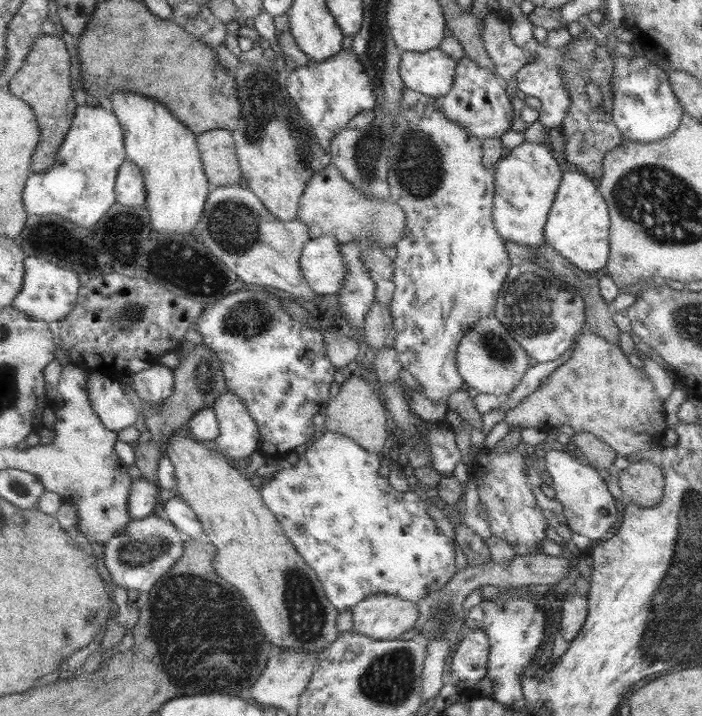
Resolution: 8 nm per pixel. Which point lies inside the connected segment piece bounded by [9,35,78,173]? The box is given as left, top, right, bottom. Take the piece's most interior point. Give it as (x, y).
(44, 81)

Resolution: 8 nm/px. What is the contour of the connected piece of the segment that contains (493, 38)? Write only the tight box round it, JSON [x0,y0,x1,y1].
[482,14,537,82]

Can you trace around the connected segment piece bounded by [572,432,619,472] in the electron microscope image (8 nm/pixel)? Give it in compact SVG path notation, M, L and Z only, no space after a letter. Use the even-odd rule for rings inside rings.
M587 432L574 433L572 442L581 451L591 468L611 468L619 472L619 469L613 466L616 453L595 436Z

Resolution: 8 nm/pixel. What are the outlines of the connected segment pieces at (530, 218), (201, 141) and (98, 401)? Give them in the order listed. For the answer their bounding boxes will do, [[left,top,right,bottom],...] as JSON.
[[494,141,561,246],[198,129,243,185],[87,374,140,432]]

